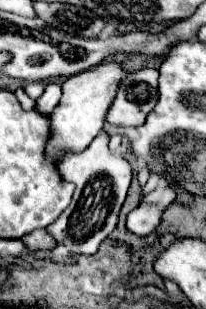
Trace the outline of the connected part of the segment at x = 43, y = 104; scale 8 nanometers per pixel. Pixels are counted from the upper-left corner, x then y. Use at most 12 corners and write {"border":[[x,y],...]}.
{"border":[[49,83],[37,109],[49,115],[59,103],[61,85]]}

